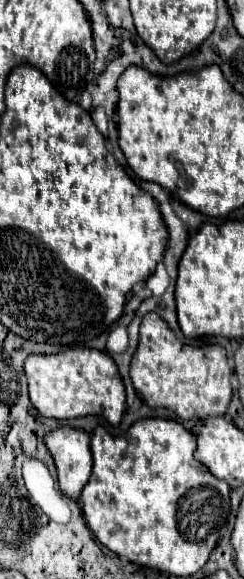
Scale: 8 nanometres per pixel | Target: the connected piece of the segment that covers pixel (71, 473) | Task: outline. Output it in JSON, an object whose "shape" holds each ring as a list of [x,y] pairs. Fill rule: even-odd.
{"shape":[[[62,427],[44,435],[44,443],[58,471],[60,491],[78,499],[92,473],[90,435],[84,429]]]}

